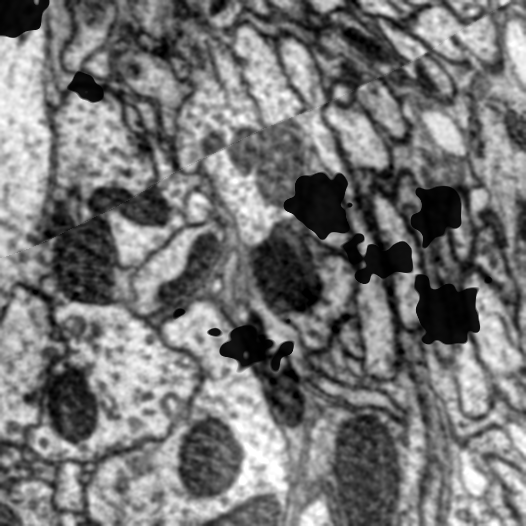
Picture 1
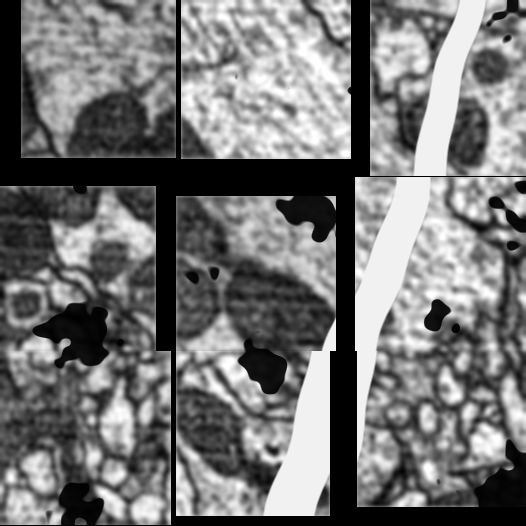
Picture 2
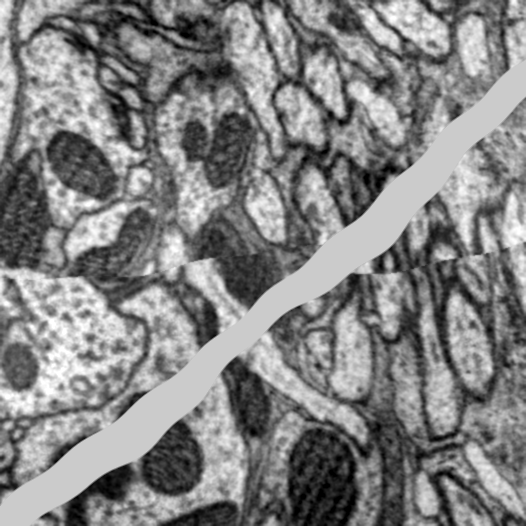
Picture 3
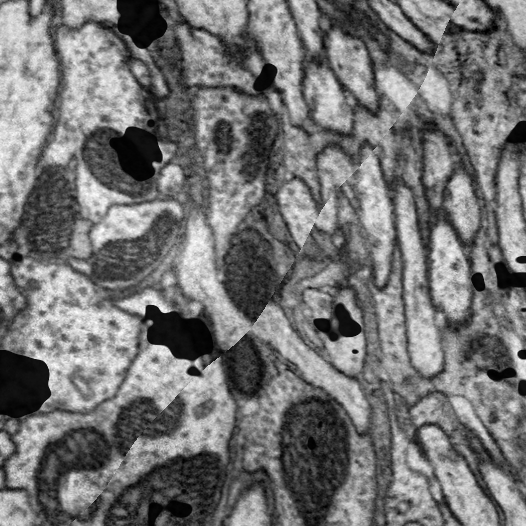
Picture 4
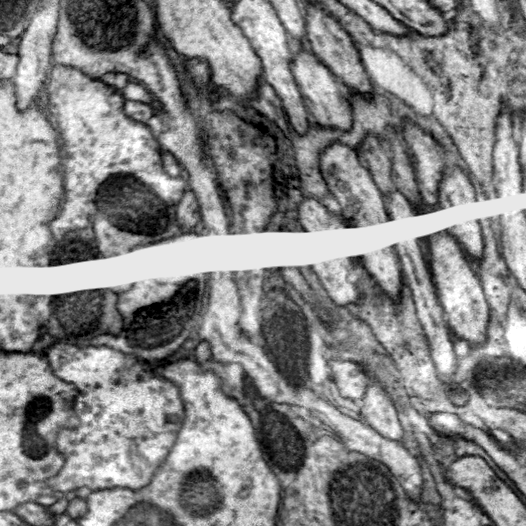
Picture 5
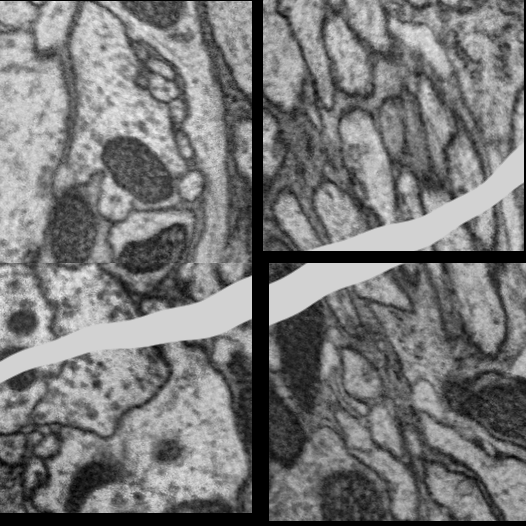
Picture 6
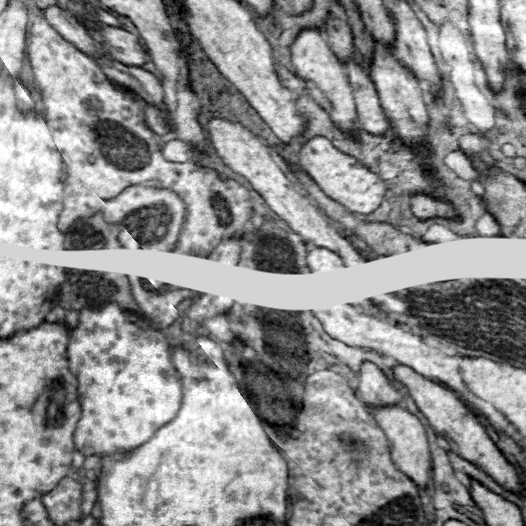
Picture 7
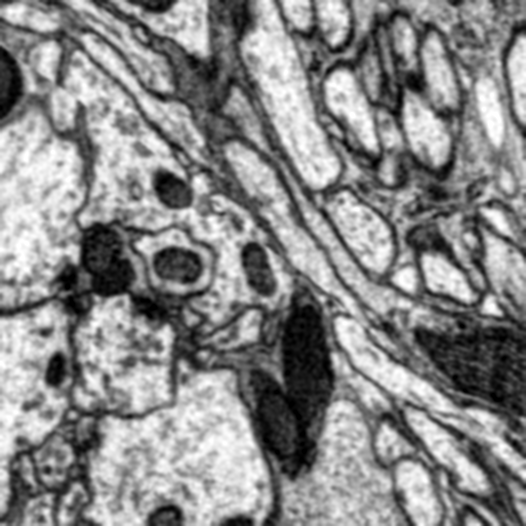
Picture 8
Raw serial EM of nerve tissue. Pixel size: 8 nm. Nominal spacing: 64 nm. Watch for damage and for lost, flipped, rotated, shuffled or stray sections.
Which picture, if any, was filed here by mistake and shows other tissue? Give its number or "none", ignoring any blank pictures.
2

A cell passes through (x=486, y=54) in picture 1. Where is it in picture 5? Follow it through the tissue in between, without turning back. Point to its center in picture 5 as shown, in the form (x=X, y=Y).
(x=410, y=6)

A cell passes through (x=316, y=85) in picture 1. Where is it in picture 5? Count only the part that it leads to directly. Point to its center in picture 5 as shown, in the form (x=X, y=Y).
(x=288, y=7)

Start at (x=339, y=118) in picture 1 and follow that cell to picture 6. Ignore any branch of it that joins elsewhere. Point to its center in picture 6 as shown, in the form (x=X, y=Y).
(x=350, y=64)

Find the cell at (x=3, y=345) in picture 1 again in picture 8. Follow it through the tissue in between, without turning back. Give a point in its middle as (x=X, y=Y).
(x=4, y=386)

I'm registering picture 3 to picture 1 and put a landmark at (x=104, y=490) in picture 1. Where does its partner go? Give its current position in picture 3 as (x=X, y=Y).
(x=37, y=447)

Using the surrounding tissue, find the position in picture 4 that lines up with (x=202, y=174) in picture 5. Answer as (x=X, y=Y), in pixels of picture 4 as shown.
(x=190, y=150)

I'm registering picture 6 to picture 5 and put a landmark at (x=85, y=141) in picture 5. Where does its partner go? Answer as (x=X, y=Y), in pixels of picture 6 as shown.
(x=104, y=93)

